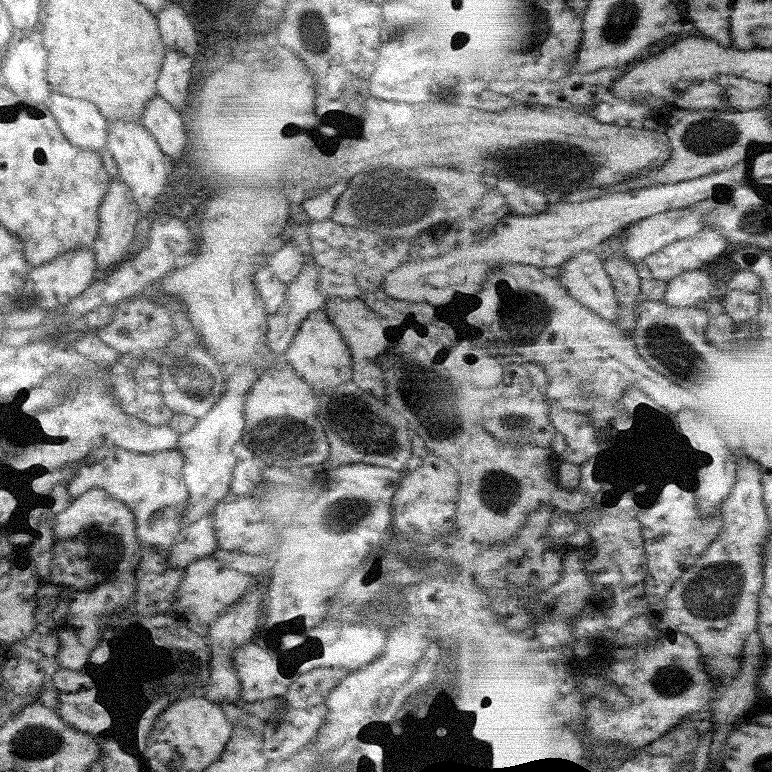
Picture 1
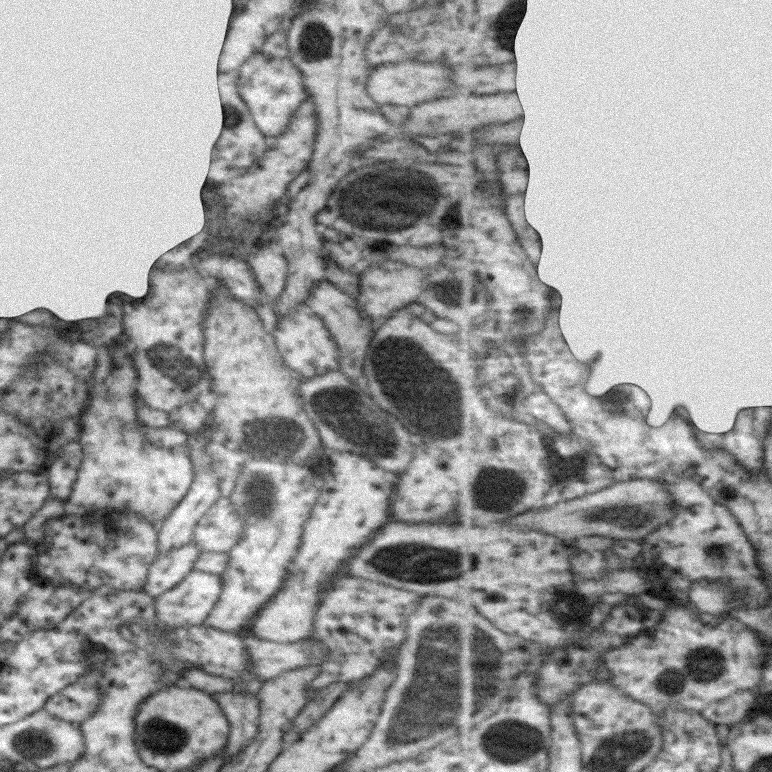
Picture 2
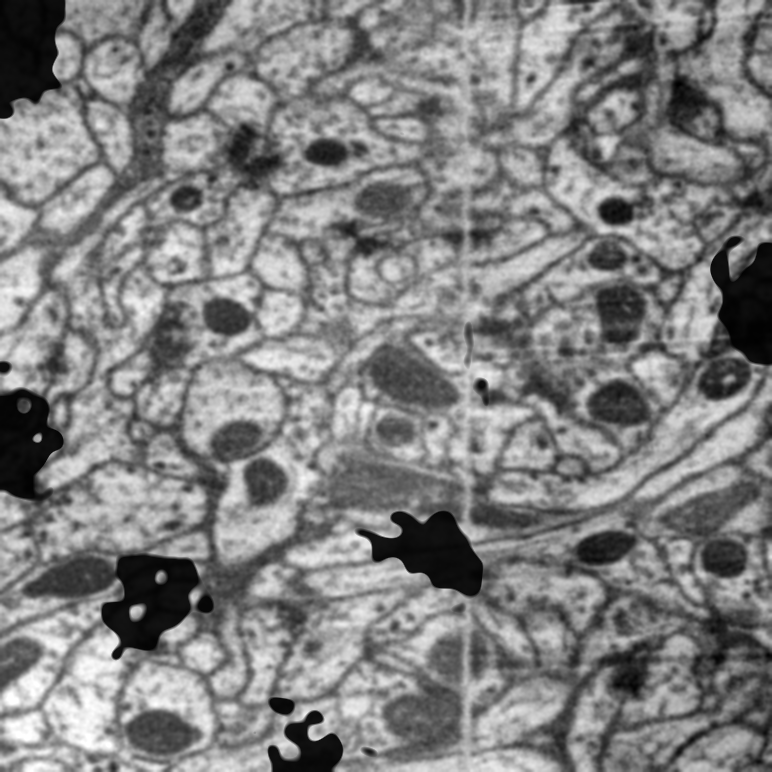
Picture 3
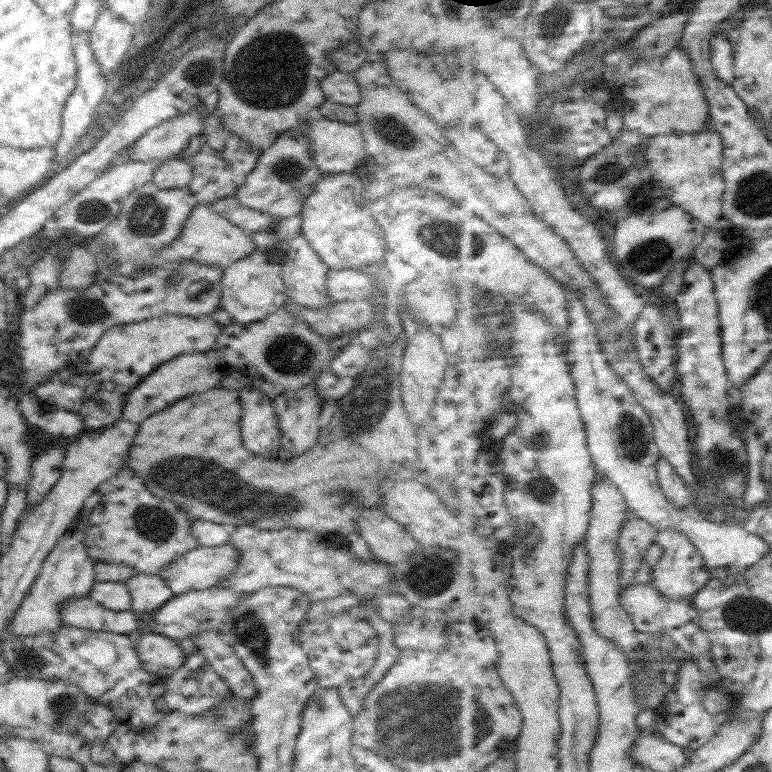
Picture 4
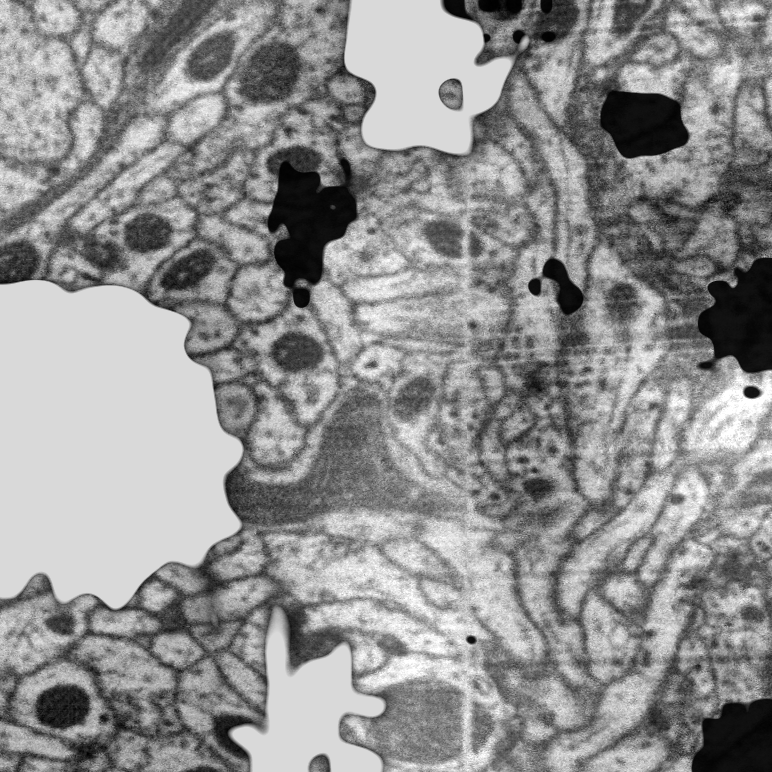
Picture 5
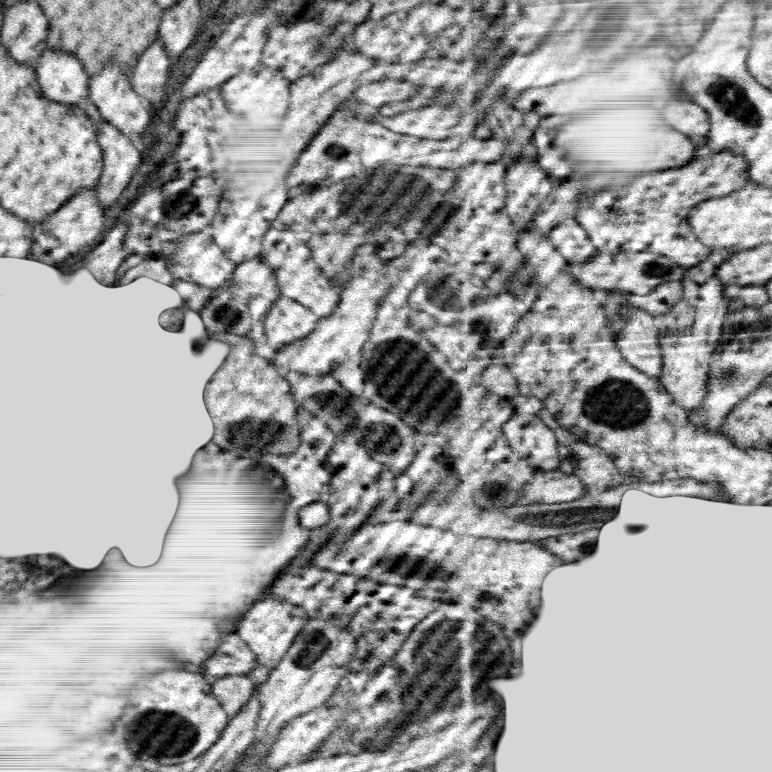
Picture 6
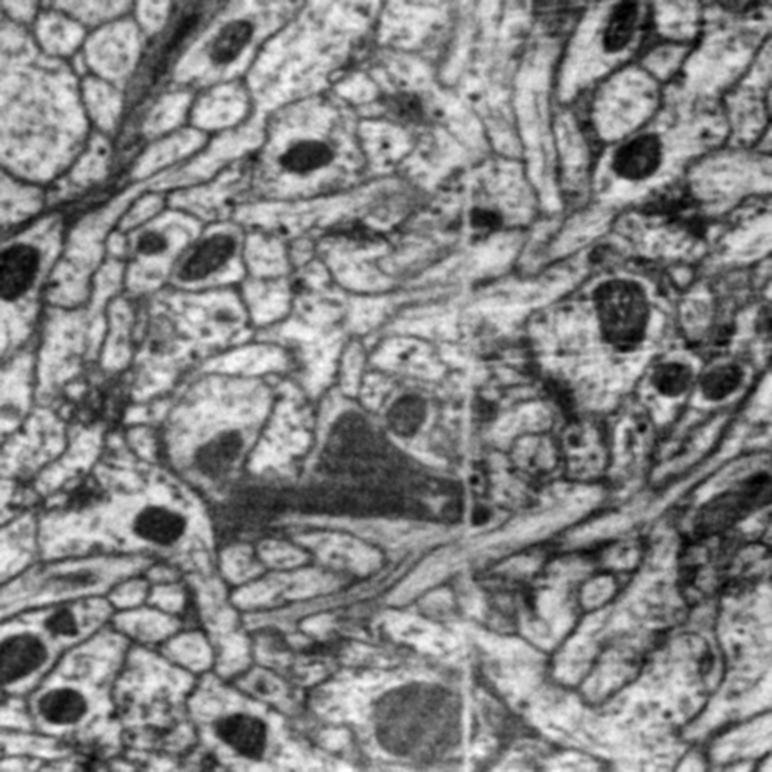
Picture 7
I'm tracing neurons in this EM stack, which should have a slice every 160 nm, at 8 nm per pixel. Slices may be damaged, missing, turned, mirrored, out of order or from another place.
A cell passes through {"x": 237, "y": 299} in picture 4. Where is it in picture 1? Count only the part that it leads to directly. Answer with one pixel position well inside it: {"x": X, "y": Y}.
{"x": 319, "y": 355}

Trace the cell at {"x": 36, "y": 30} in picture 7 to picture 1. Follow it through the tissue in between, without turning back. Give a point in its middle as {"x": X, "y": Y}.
{"x": 82, "y": 126}

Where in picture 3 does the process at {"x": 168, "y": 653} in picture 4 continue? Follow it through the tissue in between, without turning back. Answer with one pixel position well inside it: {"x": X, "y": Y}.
{"x": 203, "y": 655}

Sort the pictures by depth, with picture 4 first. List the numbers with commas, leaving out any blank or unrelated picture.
4, 5, 7, 3, 6, 2, 1

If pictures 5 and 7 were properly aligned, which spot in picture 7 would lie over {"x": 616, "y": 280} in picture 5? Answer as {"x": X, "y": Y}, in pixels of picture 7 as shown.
{"x": 616, "y": 280}

